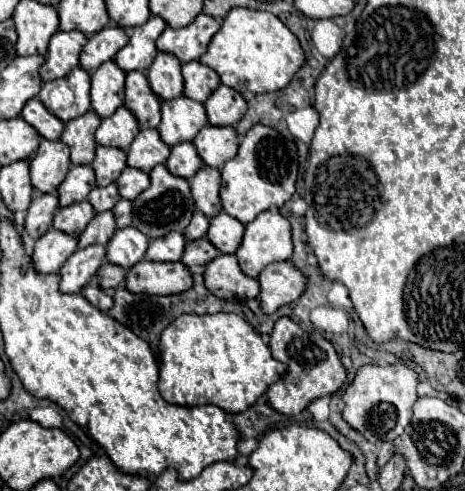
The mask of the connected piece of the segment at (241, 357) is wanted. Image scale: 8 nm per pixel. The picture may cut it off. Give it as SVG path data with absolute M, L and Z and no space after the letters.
M214 313L214 315L180 315L174 319L160 337L160 395L174 405L216 405L226 413L242 413L254 401L266 393L266 389L276 383L284 373L286 365L276 361L270 347L262 341L260 333L234 313Z

